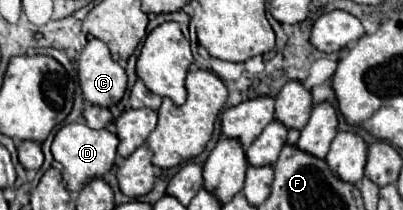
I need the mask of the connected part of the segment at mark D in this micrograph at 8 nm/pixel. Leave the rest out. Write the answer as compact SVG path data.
M83 122L65 124L57 134L51 145L53 158L63 166L63 182L71 194L79 194L81 188L93 180L107 174L117 156L119 138L109 130L93 130Z

